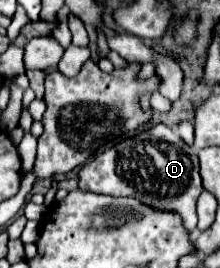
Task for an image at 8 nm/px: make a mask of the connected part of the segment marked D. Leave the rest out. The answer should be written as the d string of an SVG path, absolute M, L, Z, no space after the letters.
M153 123L131 137L115 141L115 145L87 161L79 169L79 189L111 197L135 197L151 209L177 213L187 233L193 233L197 227L195 205L203 185L195 151L169 125Z

